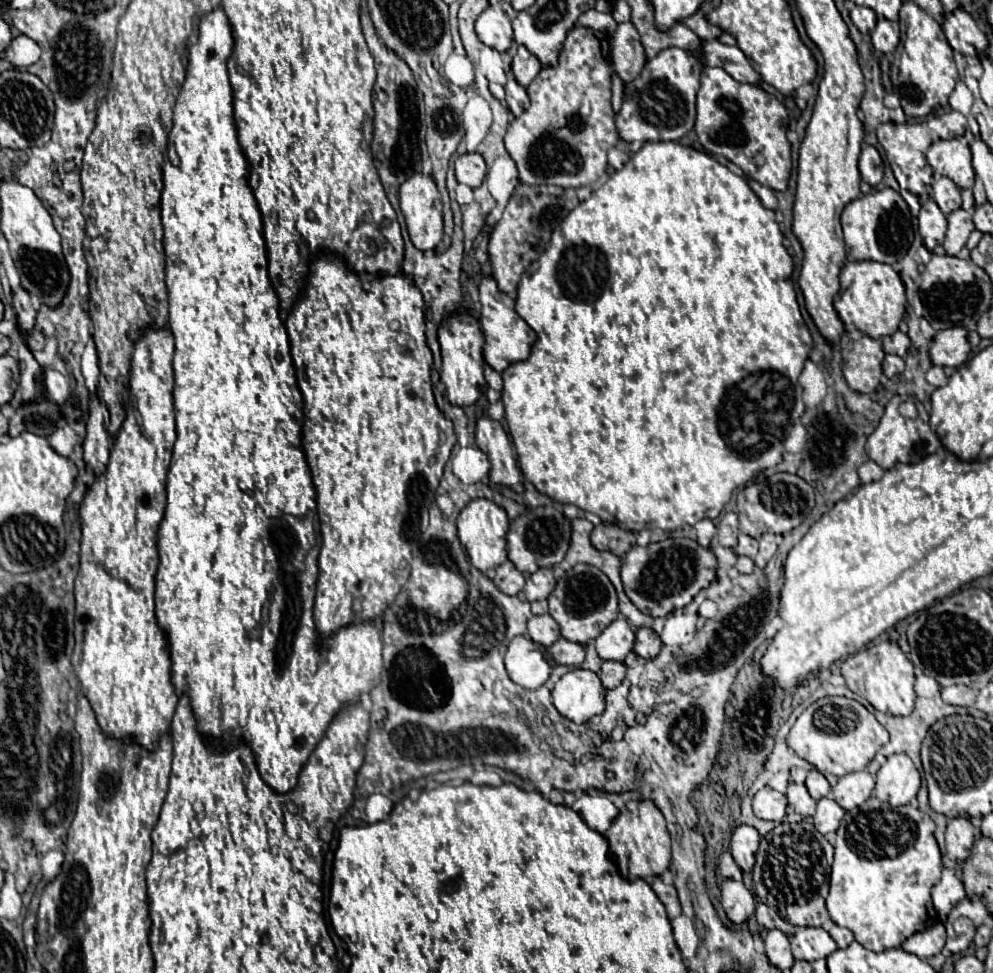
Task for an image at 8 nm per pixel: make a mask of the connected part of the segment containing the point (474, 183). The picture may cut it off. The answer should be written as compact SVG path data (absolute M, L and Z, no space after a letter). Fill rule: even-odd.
M462 154L456 160L456 178L460 184L466 184L470 188L478 188L486 174L486 162L480 154Z

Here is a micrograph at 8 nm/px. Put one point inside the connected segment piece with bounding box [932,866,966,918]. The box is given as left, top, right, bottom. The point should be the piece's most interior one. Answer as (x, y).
(945, 894)

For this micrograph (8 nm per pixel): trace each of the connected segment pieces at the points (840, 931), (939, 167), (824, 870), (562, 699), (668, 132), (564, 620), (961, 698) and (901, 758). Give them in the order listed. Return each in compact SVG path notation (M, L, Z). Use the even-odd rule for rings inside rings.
M834 926L830 930L830 936L836 940L838 948L848 948L850 942L854 942L854 934L848 930L848 928L840 928L840 926Z
M956 138L936 140L928 148L926 158L934 172L954 180L958 188L972 188L974 168L972 168L972 154L966 144L958 142Z
M810 820L778 824L760 838L752 872L756 898L768 906L776 906L780 916L794 926L822 926L830 920L824 896L828 892L832 856L832 844L812 826Z
M582 668L564 674L552 690L556 710L576 724L584 724L592 716L600 716L604 712L604 694L606 690L600 676Z
M672 46L662 50L656 58L650 58L644 70L632 82L624 84L622 108L614 114L618 136L628 144L684 138L694 128L700 74L702 56L698 50L680 50Z
M576 564L570 572L566 572L548 596L548 604L550 616L558 622L562 636L580 644L596 638L618 616L618 598L612 582L602 570L590 564Z
M948 686L948 688L942 688L942 698L944 702L948 704L954 704L954 706L972 706L974 704L974 690L968 688L968 686Z
M892 754L876 774L876 796L890 806L904 806L920 790L920 772L906 754Z

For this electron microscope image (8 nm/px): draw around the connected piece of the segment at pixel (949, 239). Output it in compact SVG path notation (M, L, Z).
M956 210L948 216L948 232L946 232L946 238L944 238L944 250L946 254L950 256L956 256L962 246L966 244L970 232L974 230L974 224L972 224L972 212L966 212L966 210Z

